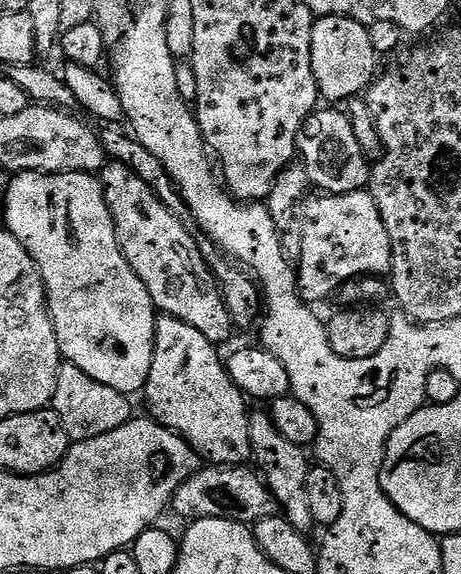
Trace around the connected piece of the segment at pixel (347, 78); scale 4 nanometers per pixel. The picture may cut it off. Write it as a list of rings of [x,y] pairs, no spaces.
[[[320,16],[312,30],[312,70],[318,83],[318,95],[323,101],[347,102],[361,97],[375,79],[374,60],[370,29],[358,20],[347,16]]]

